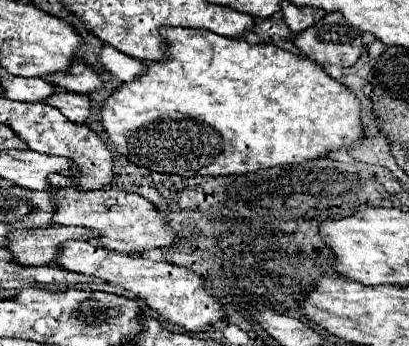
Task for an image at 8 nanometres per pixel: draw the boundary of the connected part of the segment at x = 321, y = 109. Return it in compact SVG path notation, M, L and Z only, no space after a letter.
M161 27L159 29L167 53L161 61L151 61L143 75L139 75L137 79L123 83L121 87L117 87L103 103L101 103L101 123L105 133L109 135L113 149L123 155L129 163L137 165L137 167L145 167L149 171L155 173L167 173L167 175L181 175L181 177L195 177L195 175L209 175L209 177L217 177L217 175L243 175L247 171L257 171L257 169L267 169L267 167L275 167L275 165L293 165L293 163L303 163L307 159L319 159L319 157L327 157L327 153L331 149L339 149L339 147L351 147L355 145L361 137L363 137L363 127L359 123L359 99L339 81L331 79L321 65L317 65L315 61L297 57L289 51L283 51L275 45L269 43L259 43L259 45L251 45L243 39L231 39L231 37L221 37L215 35L211 31L203 31L203 29L183 29L183 27Z

